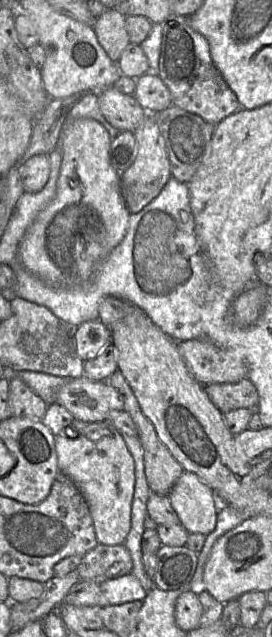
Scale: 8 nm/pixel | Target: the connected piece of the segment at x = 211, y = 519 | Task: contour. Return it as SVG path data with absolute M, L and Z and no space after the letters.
M186 471L170 490L168 499L188 534L204 536L215 529L218 511L226 506L196 474Z

